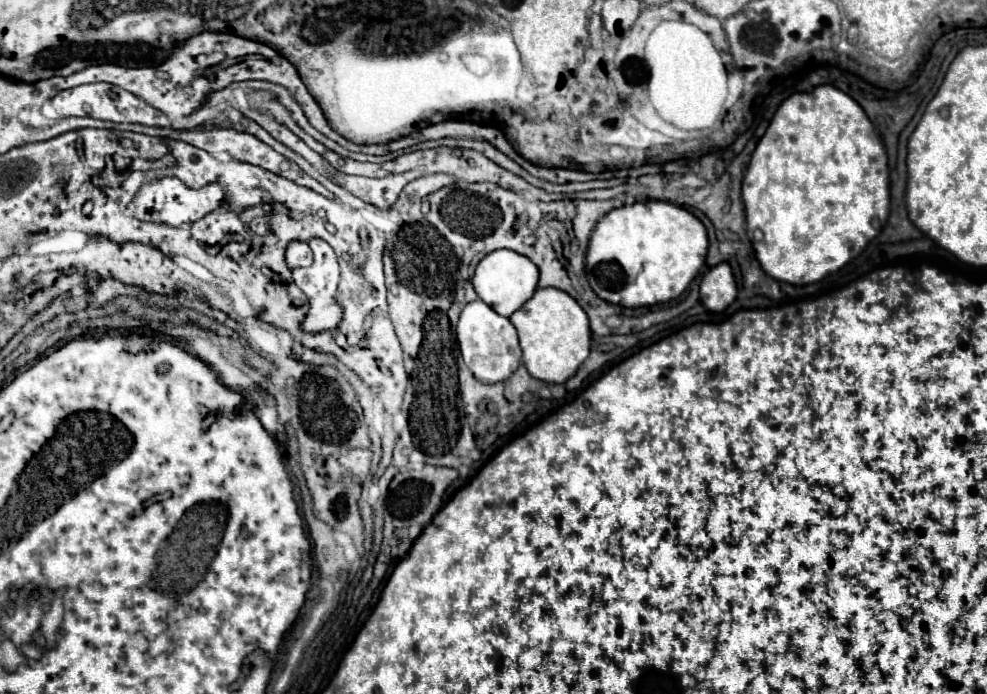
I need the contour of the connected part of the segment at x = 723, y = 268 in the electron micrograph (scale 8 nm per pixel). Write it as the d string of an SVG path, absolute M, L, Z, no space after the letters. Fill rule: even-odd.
M728 263L712 267L700 283L700 299L710 311L724 311L736 299L736 281Z

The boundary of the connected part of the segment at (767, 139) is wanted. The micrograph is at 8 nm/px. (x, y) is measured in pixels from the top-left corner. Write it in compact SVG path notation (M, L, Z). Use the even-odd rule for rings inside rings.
M832 85L790 95L756 145L742 181L746 229L762 269L784 283L808 285L844 267L884 227L890 211L888 157L864 109Z

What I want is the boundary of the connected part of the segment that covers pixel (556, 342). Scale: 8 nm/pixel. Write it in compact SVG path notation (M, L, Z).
M540 287L518 311L510 315L518 331L522 361L528 373L546 383L564 383L586 361L592 343L588 315L574 297L556 287Z

